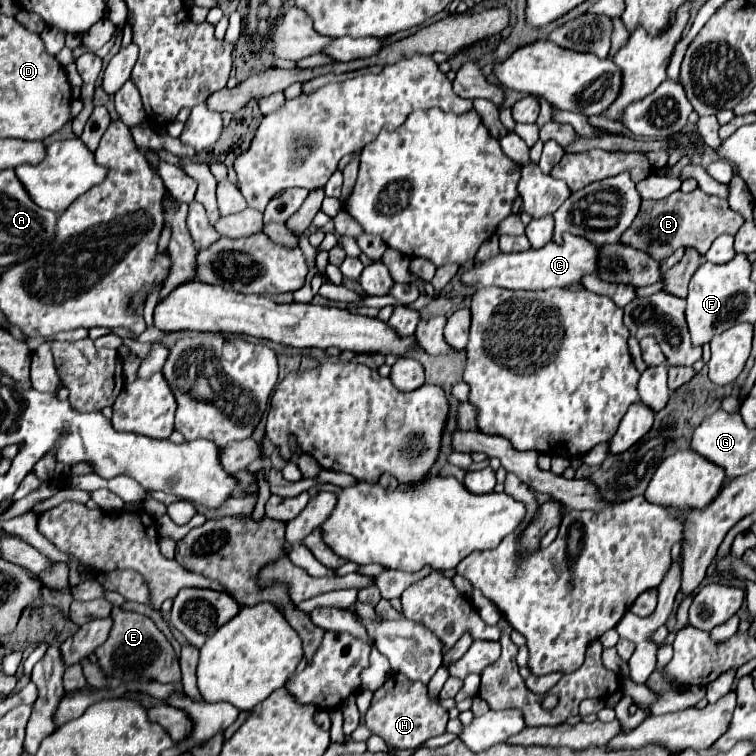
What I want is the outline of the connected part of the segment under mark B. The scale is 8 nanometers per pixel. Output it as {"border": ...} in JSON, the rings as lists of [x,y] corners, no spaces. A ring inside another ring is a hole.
{"border":[[[699,188],[689,194],[683,194],[679,190],[663,200],[643,200],[637,218],[633,220],[633,226],[629,226],[625,234],[621,234],[619,242],[633,246],[635,250],[645,250],[645,254],[657,258],[657,262],[663,264],[663,260],[669,258],[677,248],[695,248],[697,252],[705,254],[717,236],[735,236],[743,222],[743,216],[731,210],[727,200],[719,196],[707,196]],[[699,230],[707,230],[705,240],[697,240]]]}

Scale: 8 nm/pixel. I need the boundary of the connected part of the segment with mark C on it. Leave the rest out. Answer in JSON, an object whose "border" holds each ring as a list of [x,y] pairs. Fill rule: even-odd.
{"border":[[[565,234],[563,244],[549,242],[543,248],[529,248],[517,254],[497,254],[471,270],[461,274],[461,284],[465,286],[499,286],[507,290],[547,290],[547,288],[567,288],[579,284],[583,276],[595,274],[595,256],[597,248],[585,238]]]}

